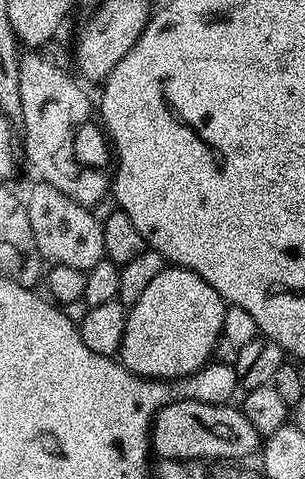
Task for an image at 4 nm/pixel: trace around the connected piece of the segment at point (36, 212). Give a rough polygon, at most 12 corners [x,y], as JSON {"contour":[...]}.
{"contour":[[55,186],[24,201],[46,265],[105,259],[101,220]]}

